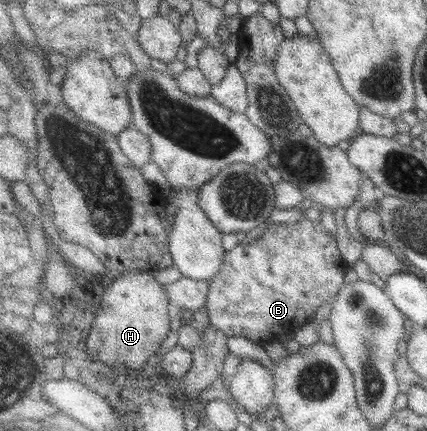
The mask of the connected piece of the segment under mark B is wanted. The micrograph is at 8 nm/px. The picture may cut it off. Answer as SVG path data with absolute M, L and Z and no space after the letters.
M303 218L285 224L271 224L263 236L248 245L237 244L226 252L222 270L212 278L208 292L206 306L211 324L227 337L249 339L257 345L279 340L317 318L325 311L327 302L332 304L345 285L348 265L339 250L338 238L328 233L320 221Z

